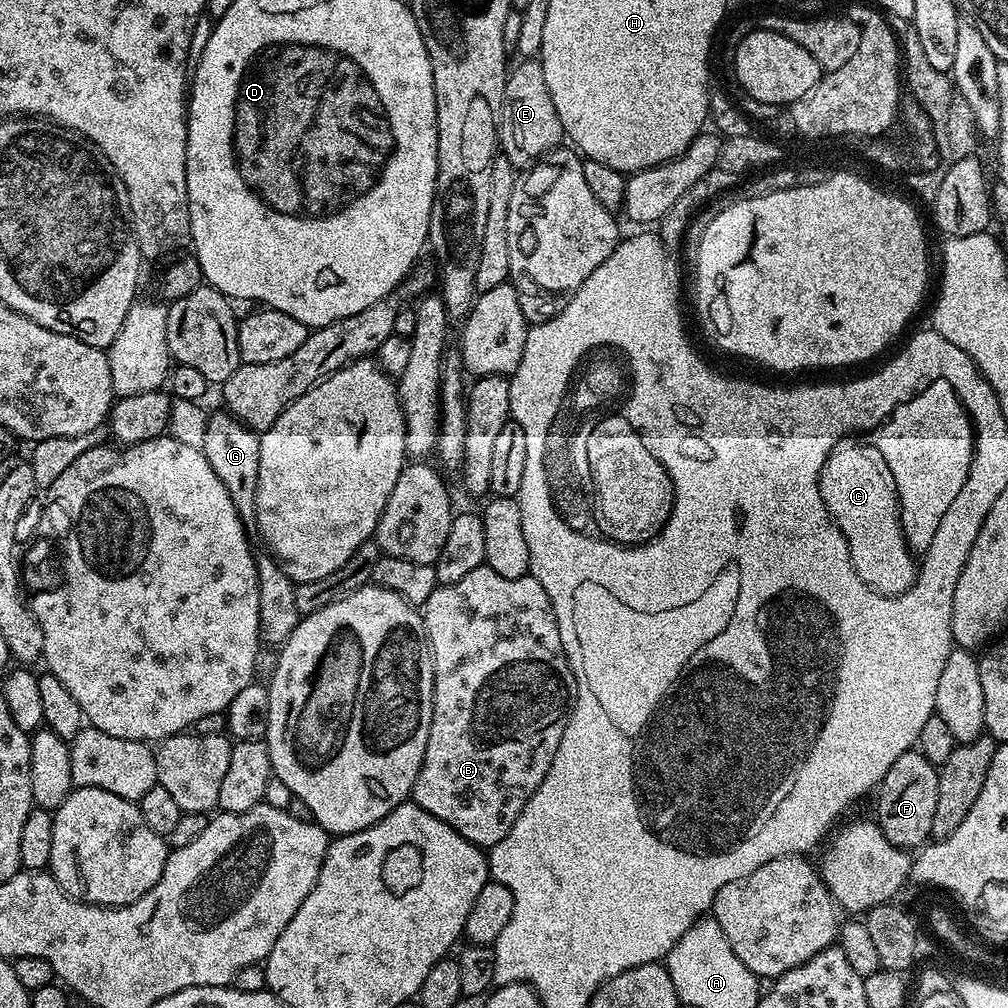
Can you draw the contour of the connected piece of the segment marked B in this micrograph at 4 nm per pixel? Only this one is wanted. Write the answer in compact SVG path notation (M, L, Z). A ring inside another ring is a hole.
M481 566L471 570L458 582L437 586L434 594L426 598L422 606L422 615L434 666L432 721L430 722L430 738L426 738L426 754L422 758L422 766L418 770L418 778L412 787L410 800L422 810L434 814L434 818L446 822L451 828L456 828L458 834L462 834L462 838L487 850L498 842L502 842L506 834L510 834L514 822L518 822L518 814L522 814L522 806L526 806L534 790L542 786L542 778L546 778L554 762L558 742L562 742L562 730L566 730L572 707L576 704L576 679L566 650L562 646L560 623L556 620L550 598L546 590L542 590L542 582L538 582L530 574L522 578L502 578L494 574L494 570Z

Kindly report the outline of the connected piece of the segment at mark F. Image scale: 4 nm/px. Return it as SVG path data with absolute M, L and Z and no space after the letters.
M919 750L902 754L880 779L875 789L876 813L874 819L882 834L896 848L916 850L929 843L934 826L934 805L938 802L938 768Z

